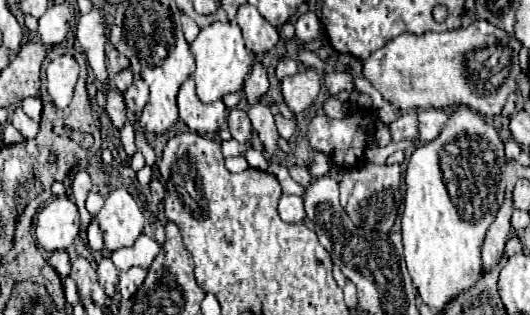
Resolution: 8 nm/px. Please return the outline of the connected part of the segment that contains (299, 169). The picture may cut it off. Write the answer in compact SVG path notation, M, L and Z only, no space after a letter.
M292 164L290 167L294 167L294 175L298 175L298 180L303 186L309 186L315 180L315 176L311 176L311 170L307 164Z

